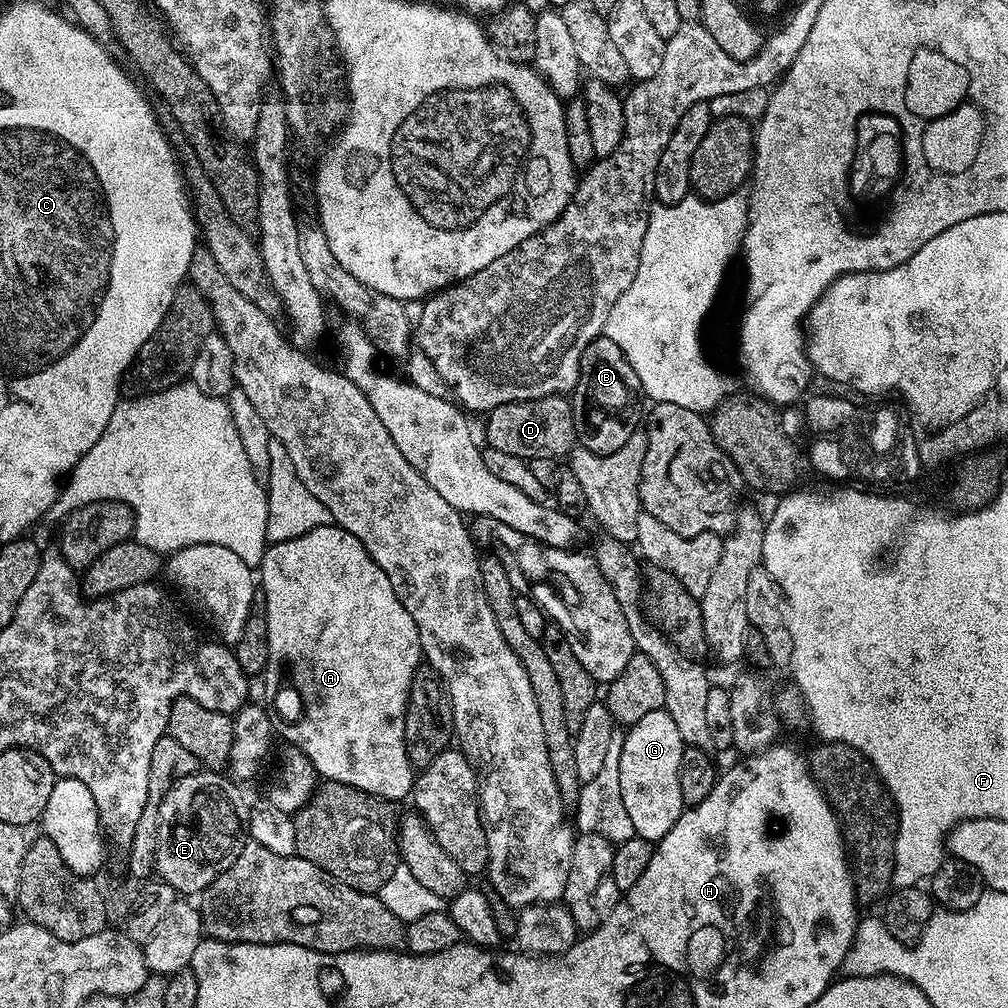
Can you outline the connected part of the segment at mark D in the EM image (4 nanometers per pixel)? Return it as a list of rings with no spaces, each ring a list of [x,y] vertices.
[[[567,395],[544,396],[541,400],[519,400],[516,404],[503,404],[493,412],[487,413],[488,425],[484,428],[487,447],[502,450],[505,454],[514,454],[529,461],[543,456],[567,457],[577,443],[576,427],[572,417],[572,401]]]

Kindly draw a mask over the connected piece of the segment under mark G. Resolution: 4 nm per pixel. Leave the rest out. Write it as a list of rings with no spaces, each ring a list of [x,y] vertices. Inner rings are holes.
[[[663,708],[638,718],[622,736],[620,762],[621,792],[626,811],[633,822],[635,835],[643,840],[659,842],[678,822],[686,807],[682,790],[678,786],[678,766],[682,766],[682,754],[686,747],[674,718]]]

